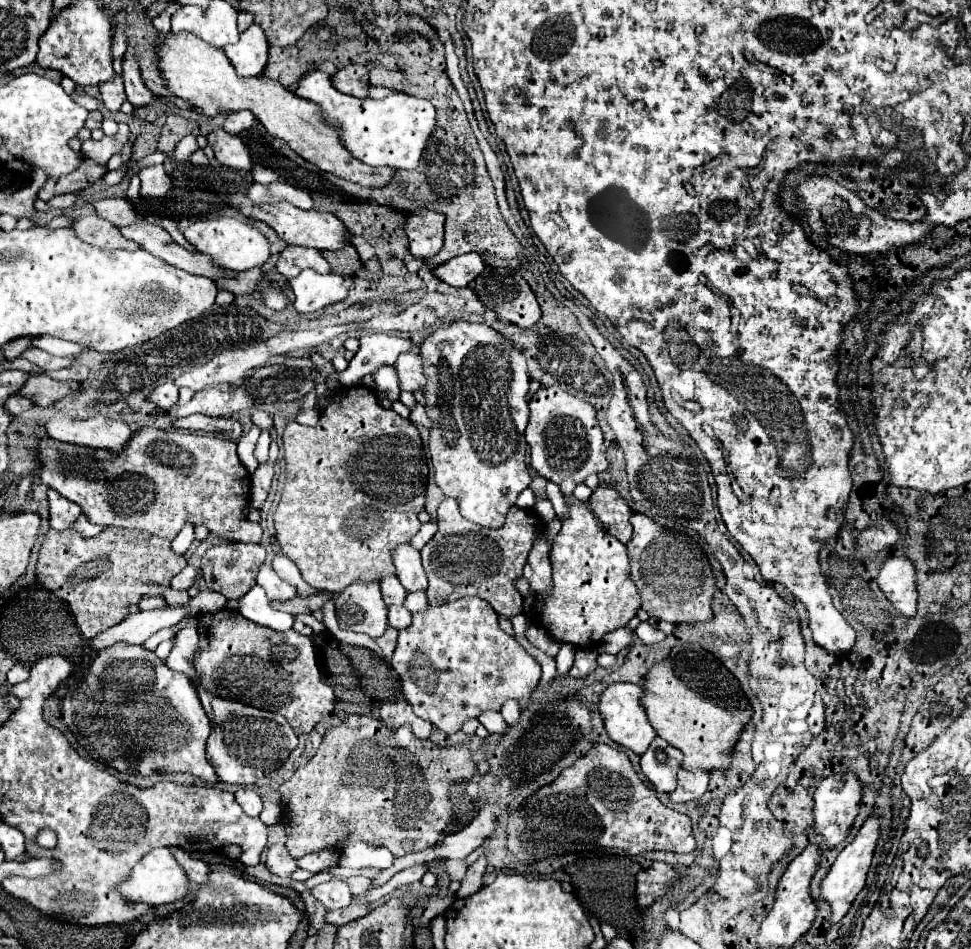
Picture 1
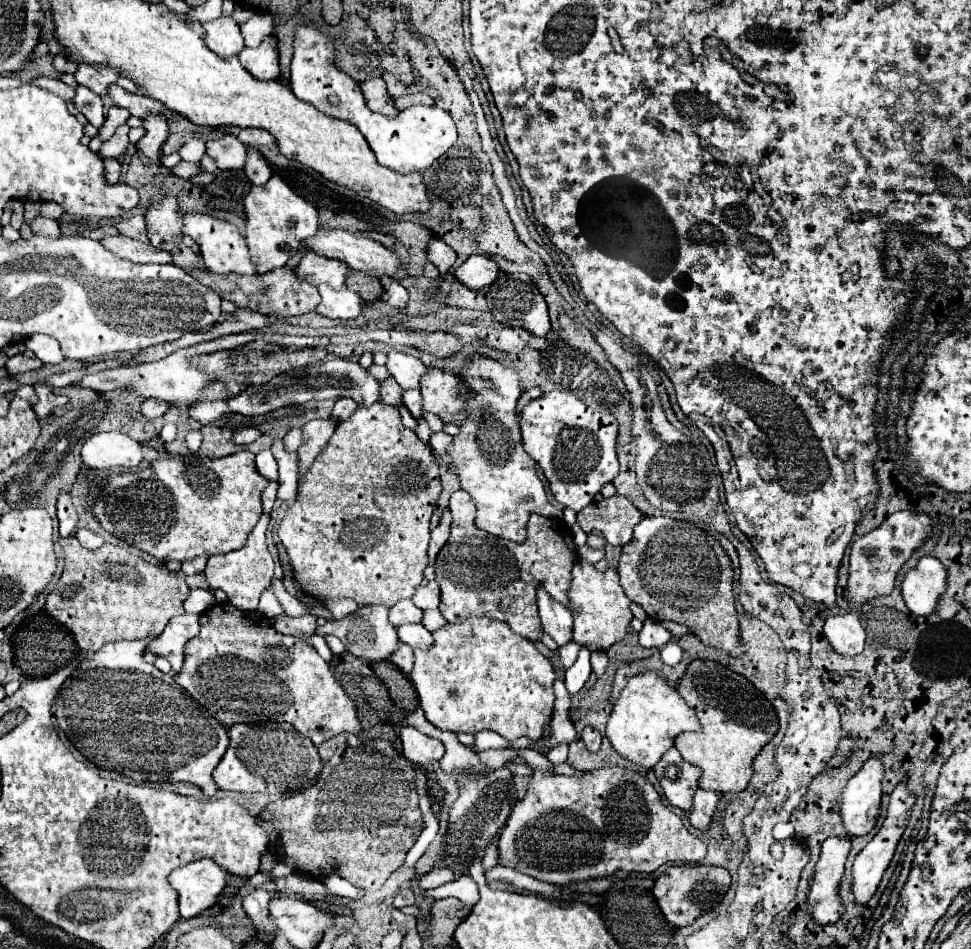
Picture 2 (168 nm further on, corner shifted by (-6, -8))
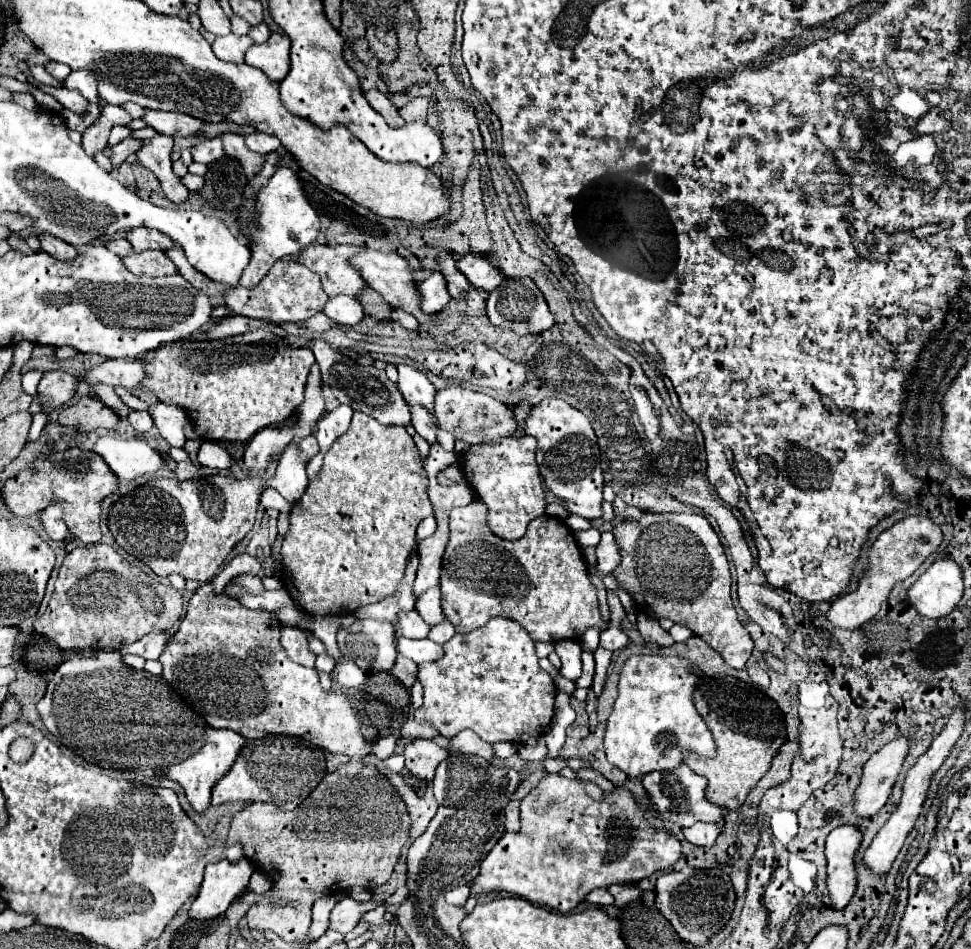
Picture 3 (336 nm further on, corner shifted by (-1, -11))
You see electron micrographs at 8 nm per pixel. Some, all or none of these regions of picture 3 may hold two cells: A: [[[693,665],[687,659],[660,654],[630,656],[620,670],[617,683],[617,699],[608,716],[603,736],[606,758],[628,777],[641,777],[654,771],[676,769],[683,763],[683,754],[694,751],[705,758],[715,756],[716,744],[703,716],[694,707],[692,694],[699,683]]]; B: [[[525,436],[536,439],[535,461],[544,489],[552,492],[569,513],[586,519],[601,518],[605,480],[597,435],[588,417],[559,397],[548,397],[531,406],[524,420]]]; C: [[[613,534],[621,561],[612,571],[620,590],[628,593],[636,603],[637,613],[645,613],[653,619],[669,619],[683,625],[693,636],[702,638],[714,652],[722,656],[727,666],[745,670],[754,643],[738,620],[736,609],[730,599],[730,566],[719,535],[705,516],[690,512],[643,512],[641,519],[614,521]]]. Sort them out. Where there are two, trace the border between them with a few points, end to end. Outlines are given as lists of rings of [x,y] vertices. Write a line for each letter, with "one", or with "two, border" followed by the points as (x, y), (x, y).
A: one
B: one
C: one

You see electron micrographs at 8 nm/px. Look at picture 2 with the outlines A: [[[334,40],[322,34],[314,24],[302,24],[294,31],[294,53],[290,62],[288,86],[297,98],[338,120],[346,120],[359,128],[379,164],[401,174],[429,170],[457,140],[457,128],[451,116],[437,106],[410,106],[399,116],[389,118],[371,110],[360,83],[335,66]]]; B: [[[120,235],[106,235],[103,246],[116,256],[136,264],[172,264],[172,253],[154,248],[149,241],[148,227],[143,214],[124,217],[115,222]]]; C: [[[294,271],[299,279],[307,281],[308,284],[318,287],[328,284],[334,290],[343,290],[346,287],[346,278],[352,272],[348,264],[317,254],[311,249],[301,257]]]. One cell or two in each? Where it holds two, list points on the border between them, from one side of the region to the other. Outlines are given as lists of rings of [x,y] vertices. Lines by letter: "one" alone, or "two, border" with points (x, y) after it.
A: one
B: two, border (120, 235), (133, 237), (149, 243)
C: one

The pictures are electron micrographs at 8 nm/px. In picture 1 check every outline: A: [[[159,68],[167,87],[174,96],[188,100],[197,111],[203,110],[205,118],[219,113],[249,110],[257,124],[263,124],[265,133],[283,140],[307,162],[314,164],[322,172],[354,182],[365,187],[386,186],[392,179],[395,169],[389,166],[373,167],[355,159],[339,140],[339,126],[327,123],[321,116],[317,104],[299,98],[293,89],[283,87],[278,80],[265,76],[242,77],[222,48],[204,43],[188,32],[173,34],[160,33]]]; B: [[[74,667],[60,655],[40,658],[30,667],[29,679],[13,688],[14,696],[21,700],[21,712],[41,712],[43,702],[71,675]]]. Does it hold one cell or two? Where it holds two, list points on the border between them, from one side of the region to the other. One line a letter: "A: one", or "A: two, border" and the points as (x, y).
A: one
B: one

